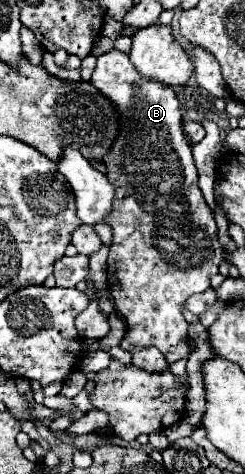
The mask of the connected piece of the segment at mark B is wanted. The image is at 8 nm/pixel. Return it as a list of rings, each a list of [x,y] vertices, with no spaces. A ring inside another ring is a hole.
[[[111,50],[97,58],[91,84],[115,106],[115,110],[119,112],[119,124],[133,124],[119,126],[117,140],[103,156],[107,178],[115,188],[115,210],[111,210],[111,218],[107,218],[107,224],[113,230],[113,242],[107,256],[107,276],[109,288],[113,290],[111,296],[115,302],[115,312],[119,312],[127,322],[127,334],[119,346],[123,350],[155,346],[161,350],[165,360],[173,364],[189,354],[189,322],[183,318],[181,308],[191,294],[211,288],[209,280],[219,272],[219,264],[223,262],[223,250],[217,240],[213,212],[205,204],[203,194],[197,186],[197,168],[193,164],[191,146],[187,144],[181,128],[181,106],[171,86],[143,78],[143,74],[139,74],[135,66],[131,66],[129,56],[117,50]]]

